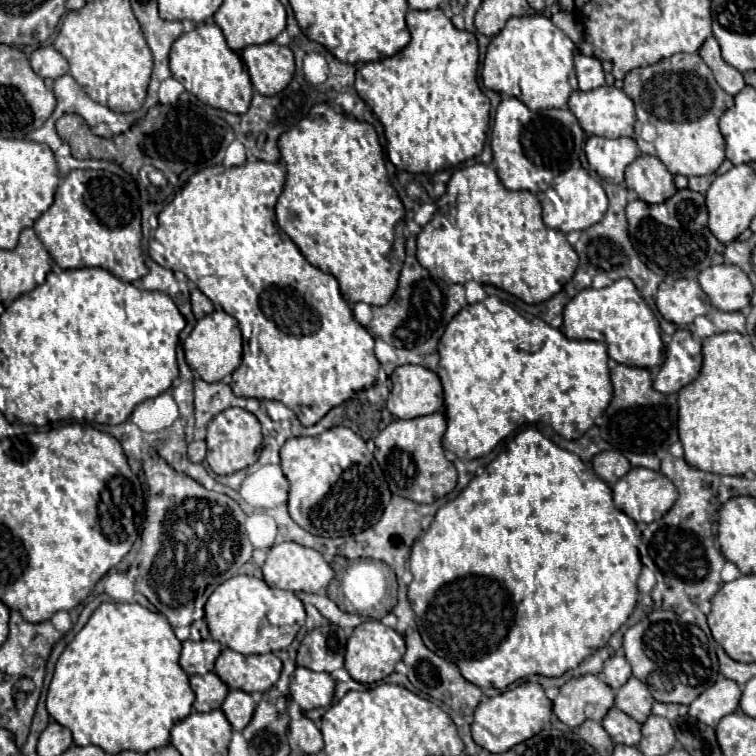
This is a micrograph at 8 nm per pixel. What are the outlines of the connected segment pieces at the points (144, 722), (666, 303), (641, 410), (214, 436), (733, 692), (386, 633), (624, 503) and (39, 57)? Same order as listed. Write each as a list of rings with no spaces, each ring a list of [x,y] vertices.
[[[102,602],[58,658],[48,688],[46,708],[58,724],[72,730],[76,746],[94,744],[106,754],[120,754],[124,750],[146,754],[162,748],[170,742],[172,726],[192,712],[196,698],[190,688],[188,674],[178,664],[180,650],[182,642],[174,636],[164,614],[152,612],[136,602]]]
[[[680,278],[674,282],[662,282],[656,296],[656,306],[660,314],[678,326],[688,326],[696,316],[708,314],[710,302],[704,296],[696,280]]]
[[[618,364],[612,374],[614,398],[600,418],[600,434],[620,452],[642,452],[660,454],[678,442],[678,404],[676,394],[660,394],[652,388],[652,378],[646,368],[632,368]]]
[[[244,408],[222,410],[208,424],[206,444],[208,444],[206,462],[210,464],[210,468],[218,476],[226,476],[226,474],[234,474],[238,470],[244,470],[250,464],[254,464],[258,460],[258,456],[260,456],[260,448],[262,448],[260,422],[258,422],[258,418],[252,412],[248,412]]]
[[[720,678],[714,686],[710,686],[690,704],[688,714],[714,728],[720,722],[720,718],[738,710],[740,696],[742,692],[736,682],[728,678]]]
[[[366,620],[354,628],[354,634],[346,644],[344,668],[360,684],[376,684],[394,672],[396,662],[400,662],[405,653],[404,638],[392,628],[384,626],[378,620]]]
[[[632,468],[624,478],[620,478],[620,482],[612,486],[612,492],[614,492],[614,504],[620,512],[634,518],[636,522],[646,522],[646,524],[660,520],[674,506],[678,498],[676,486],[668,478],[664,478],[664,474],[648,468]]]
[[[40,46],[38,50],[34,50],[30,56],[30,64],[32,64],[32,70],[42,78],[56,80],[68,74],[66,58],[52,46]]]

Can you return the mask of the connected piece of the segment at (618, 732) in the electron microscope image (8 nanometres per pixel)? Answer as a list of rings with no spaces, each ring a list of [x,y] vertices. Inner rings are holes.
[[[618,708],[608,710],[606,718],[602,720],[602,726],[616,744],[636,746],[640,742],[640,738],[642,738],[640,724],[634,718],[630,718],[628,714],[620,712]]]

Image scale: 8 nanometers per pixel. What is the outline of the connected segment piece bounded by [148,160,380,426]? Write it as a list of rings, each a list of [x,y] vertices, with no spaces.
[[[246,162],[242,166],[210,166],[190,176],[188,184],[158,214],[158,230],[148,254],[160,266],[186,274],[198,290],[240,324],[242,364],[232,372],[231,388],[236,396],[278,400],[296,412],[304,426],[316,424],[328,410],[350,400],[356,392],[376,382],[380,362],[374,356],[374,338],[356,322],[350,306],[340,294],[336,278],[312,266],[288,234],[276,224],[274,206],[284,188],[286,170],[279,163]]]

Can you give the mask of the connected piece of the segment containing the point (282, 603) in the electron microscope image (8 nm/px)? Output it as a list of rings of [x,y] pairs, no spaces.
[[[238,574],[222,582],[204,606],[204,616],[210,628],[210,636],[216,642],[224,642],[228,648],[240,654],[266,654],[278,652],[292,644],[298,630],[304,626],[304,604],[294,592],[270,588],[264,580]]]

